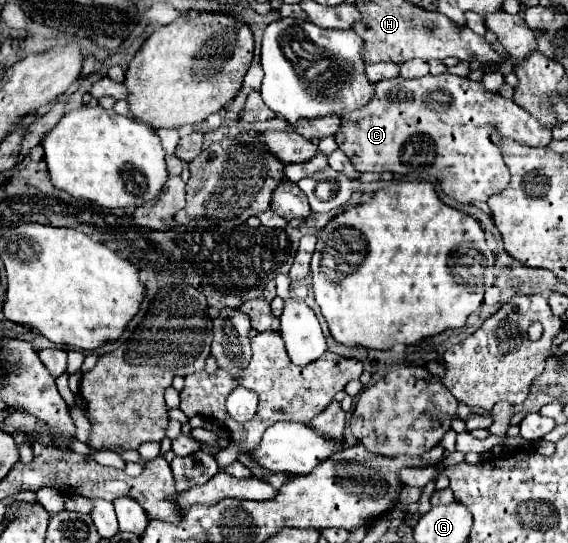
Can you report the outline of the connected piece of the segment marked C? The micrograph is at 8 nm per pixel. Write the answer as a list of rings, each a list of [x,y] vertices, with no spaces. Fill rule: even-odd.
[[[442,73],[376,83],[376,95],[364,109],[342,115],[336,143],[360,173],[390,171],[416,179],[432,177],[458,203],[478,203],[510,185],[502,153],[492,141],[494,133],[530,147],[546,147],[552,141],[550,129],[544,129],[512,99],[490,93],[482,83],[468,77]]]

